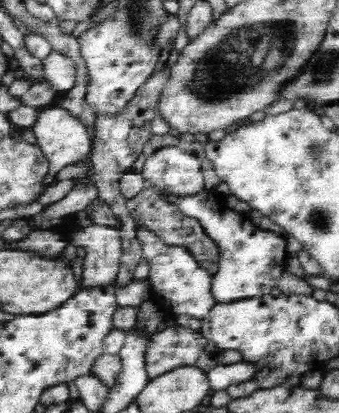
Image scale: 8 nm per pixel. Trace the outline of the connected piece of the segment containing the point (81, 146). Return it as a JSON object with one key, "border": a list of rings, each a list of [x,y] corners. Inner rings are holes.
{"border":[[[58,106],[40,109],[35,123],[30,127],[37,137],[37,145],[43,150],[49,162],[49,173],[45,177],[47,184],[56,180],[58,171],[67,165],[81,162],[91,152],[91,143],[87,128],[72,113]]]}

